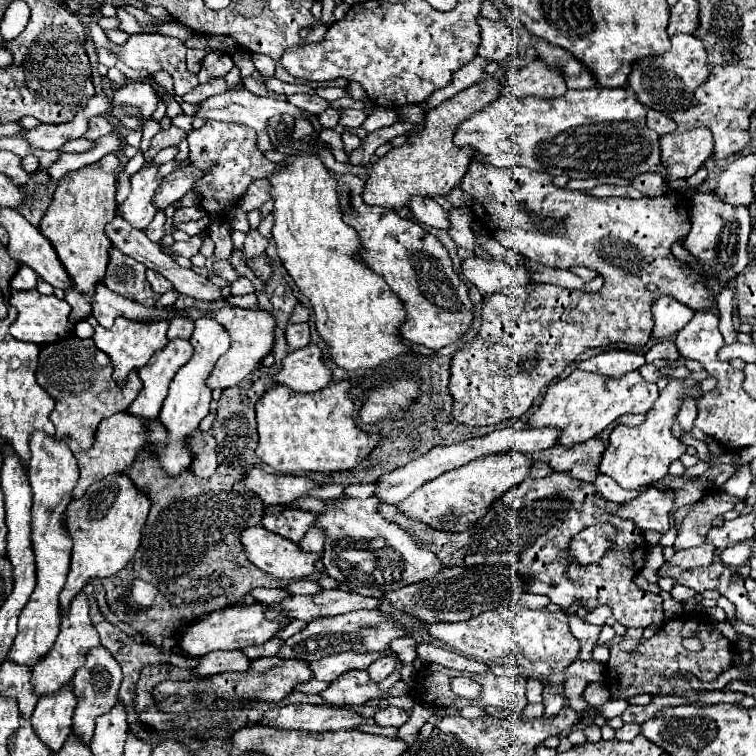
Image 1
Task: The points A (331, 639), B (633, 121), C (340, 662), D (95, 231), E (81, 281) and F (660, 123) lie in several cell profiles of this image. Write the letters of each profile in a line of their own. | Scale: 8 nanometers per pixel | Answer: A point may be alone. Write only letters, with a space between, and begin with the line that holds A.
A
B
C
D E
F

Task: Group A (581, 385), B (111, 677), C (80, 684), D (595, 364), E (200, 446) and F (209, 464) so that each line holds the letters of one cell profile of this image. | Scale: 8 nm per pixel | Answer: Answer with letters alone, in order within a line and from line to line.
A
B C
D
E F

